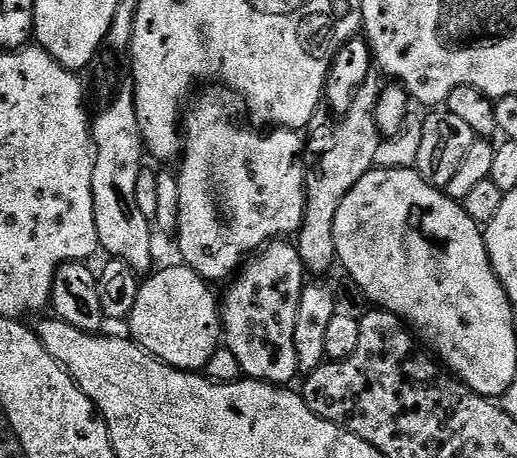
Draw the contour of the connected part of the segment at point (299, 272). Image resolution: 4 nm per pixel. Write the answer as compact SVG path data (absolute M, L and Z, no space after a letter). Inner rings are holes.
M273 242L255 253L227 285L228 293L222 296L222 340L230 354L238 358L240 371L247 379L288 386L298 376L300 363L298 350L294 350L294 322L298 322L298 302L305 283L306 269L299 247L292 242Z

